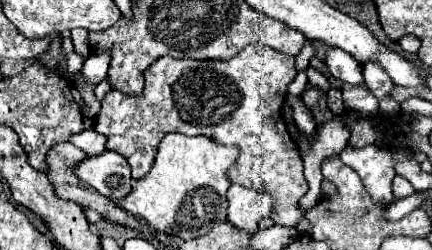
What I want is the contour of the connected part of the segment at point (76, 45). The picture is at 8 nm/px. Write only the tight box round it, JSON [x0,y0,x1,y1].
[71,29,91,59]

